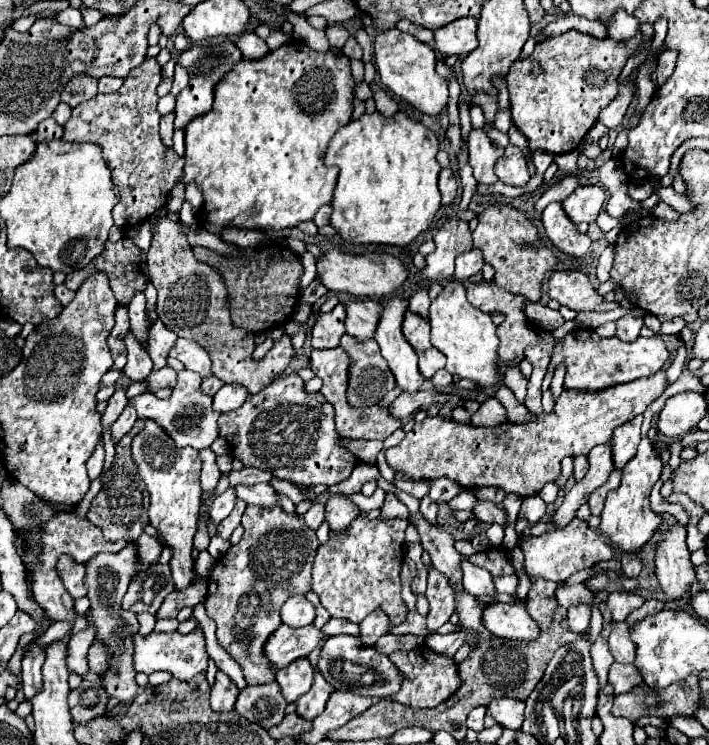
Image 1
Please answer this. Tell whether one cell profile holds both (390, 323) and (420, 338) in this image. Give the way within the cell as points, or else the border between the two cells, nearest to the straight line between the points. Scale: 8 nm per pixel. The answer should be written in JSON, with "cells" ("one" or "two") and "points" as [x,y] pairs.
{"cells":"two","points":[[407,311],[402,322],[402,332],[410,346],[417,351]]}

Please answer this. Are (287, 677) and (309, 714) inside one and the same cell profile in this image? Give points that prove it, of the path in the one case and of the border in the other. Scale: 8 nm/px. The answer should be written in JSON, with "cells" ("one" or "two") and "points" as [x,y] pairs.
{"cells":"two","points":[[295,702],[312,687],[313,675],[316,670]]}

